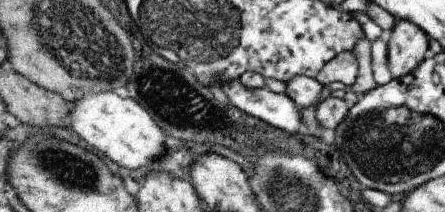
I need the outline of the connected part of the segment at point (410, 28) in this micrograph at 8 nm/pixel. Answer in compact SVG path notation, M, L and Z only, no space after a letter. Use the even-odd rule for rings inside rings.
M397 20L386 39L388 66L393 79L401 79L416 70L425 60L429 41L426 34L410 20Z

